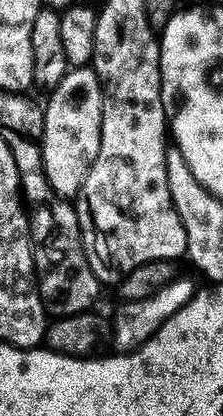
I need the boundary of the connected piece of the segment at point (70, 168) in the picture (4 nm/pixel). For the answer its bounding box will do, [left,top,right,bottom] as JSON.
[40,66,104,201]

